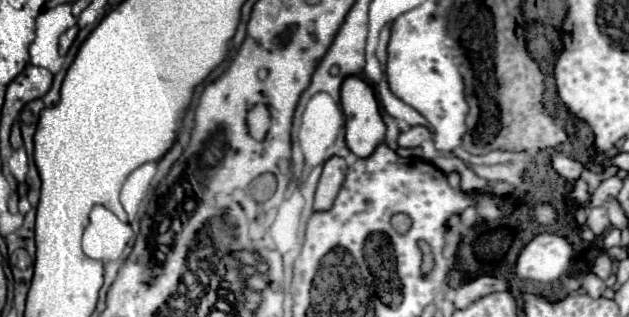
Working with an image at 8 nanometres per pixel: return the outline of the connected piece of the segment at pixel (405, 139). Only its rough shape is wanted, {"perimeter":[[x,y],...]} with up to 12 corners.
{"perimeter":[[412,126],[398,136],[402,148],[418,148],[432,132],[424,126]]}

